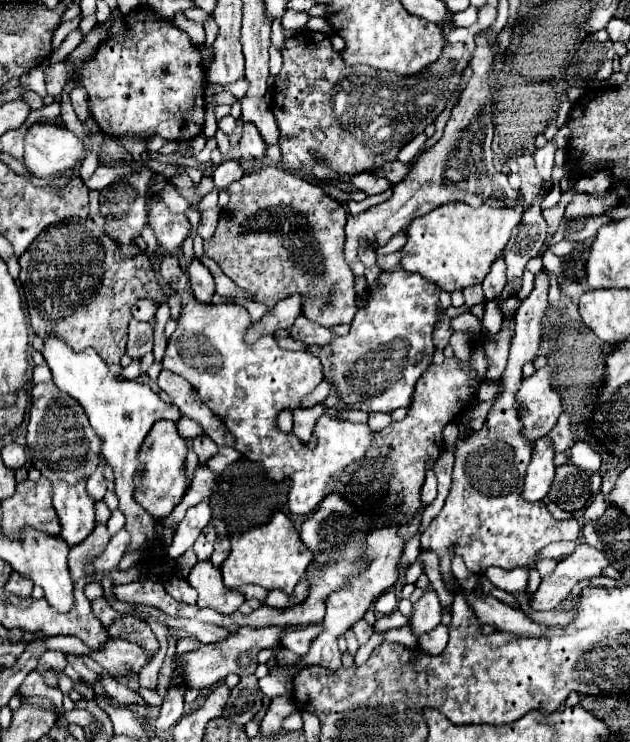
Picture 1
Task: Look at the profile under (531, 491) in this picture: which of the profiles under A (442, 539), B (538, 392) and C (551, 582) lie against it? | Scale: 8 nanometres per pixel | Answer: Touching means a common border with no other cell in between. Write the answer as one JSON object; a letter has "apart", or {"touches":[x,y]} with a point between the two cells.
{"A":{"touches":[523,480]},"B":{"touches":[539,437]},"C":"apart"}

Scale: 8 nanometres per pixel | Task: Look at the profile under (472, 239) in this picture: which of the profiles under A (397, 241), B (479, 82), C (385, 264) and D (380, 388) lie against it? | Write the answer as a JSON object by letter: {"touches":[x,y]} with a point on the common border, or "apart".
{"A":{"touches":[406,240]},"B":{"touches":[464,203]},"C":{"touches":[402,256]},"D":{"touches":[421,275]}}

